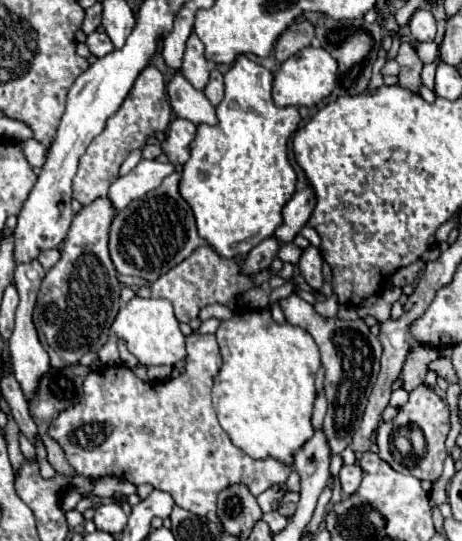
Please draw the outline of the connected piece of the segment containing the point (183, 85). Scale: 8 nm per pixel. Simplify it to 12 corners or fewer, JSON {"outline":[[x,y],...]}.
{"outline":[[182,74],[166,84],[178,118],[216,124],[214,106]]}

